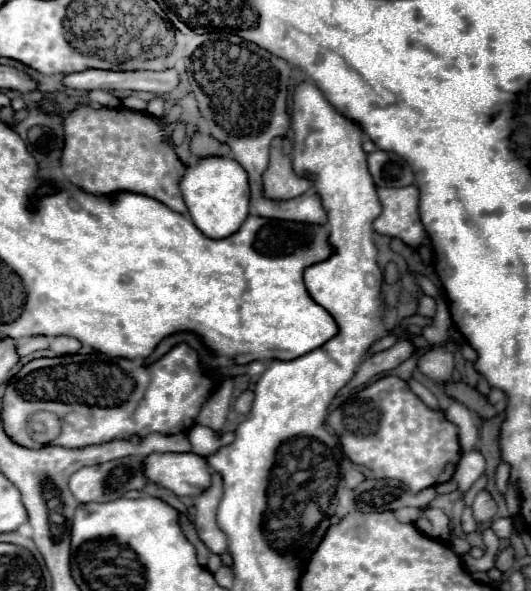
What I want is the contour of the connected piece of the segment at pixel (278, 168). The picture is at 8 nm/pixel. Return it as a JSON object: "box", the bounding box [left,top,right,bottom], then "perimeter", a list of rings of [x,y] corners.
{"box":[264,139,314,199],"perimeter":[[[280,139],[272,143],[270,165],[264,173],[264,193],[270,199],[292,199],[306,193],[314,183],[310,179],[298,177],[292,169],[290,157],[282,151]]]}

